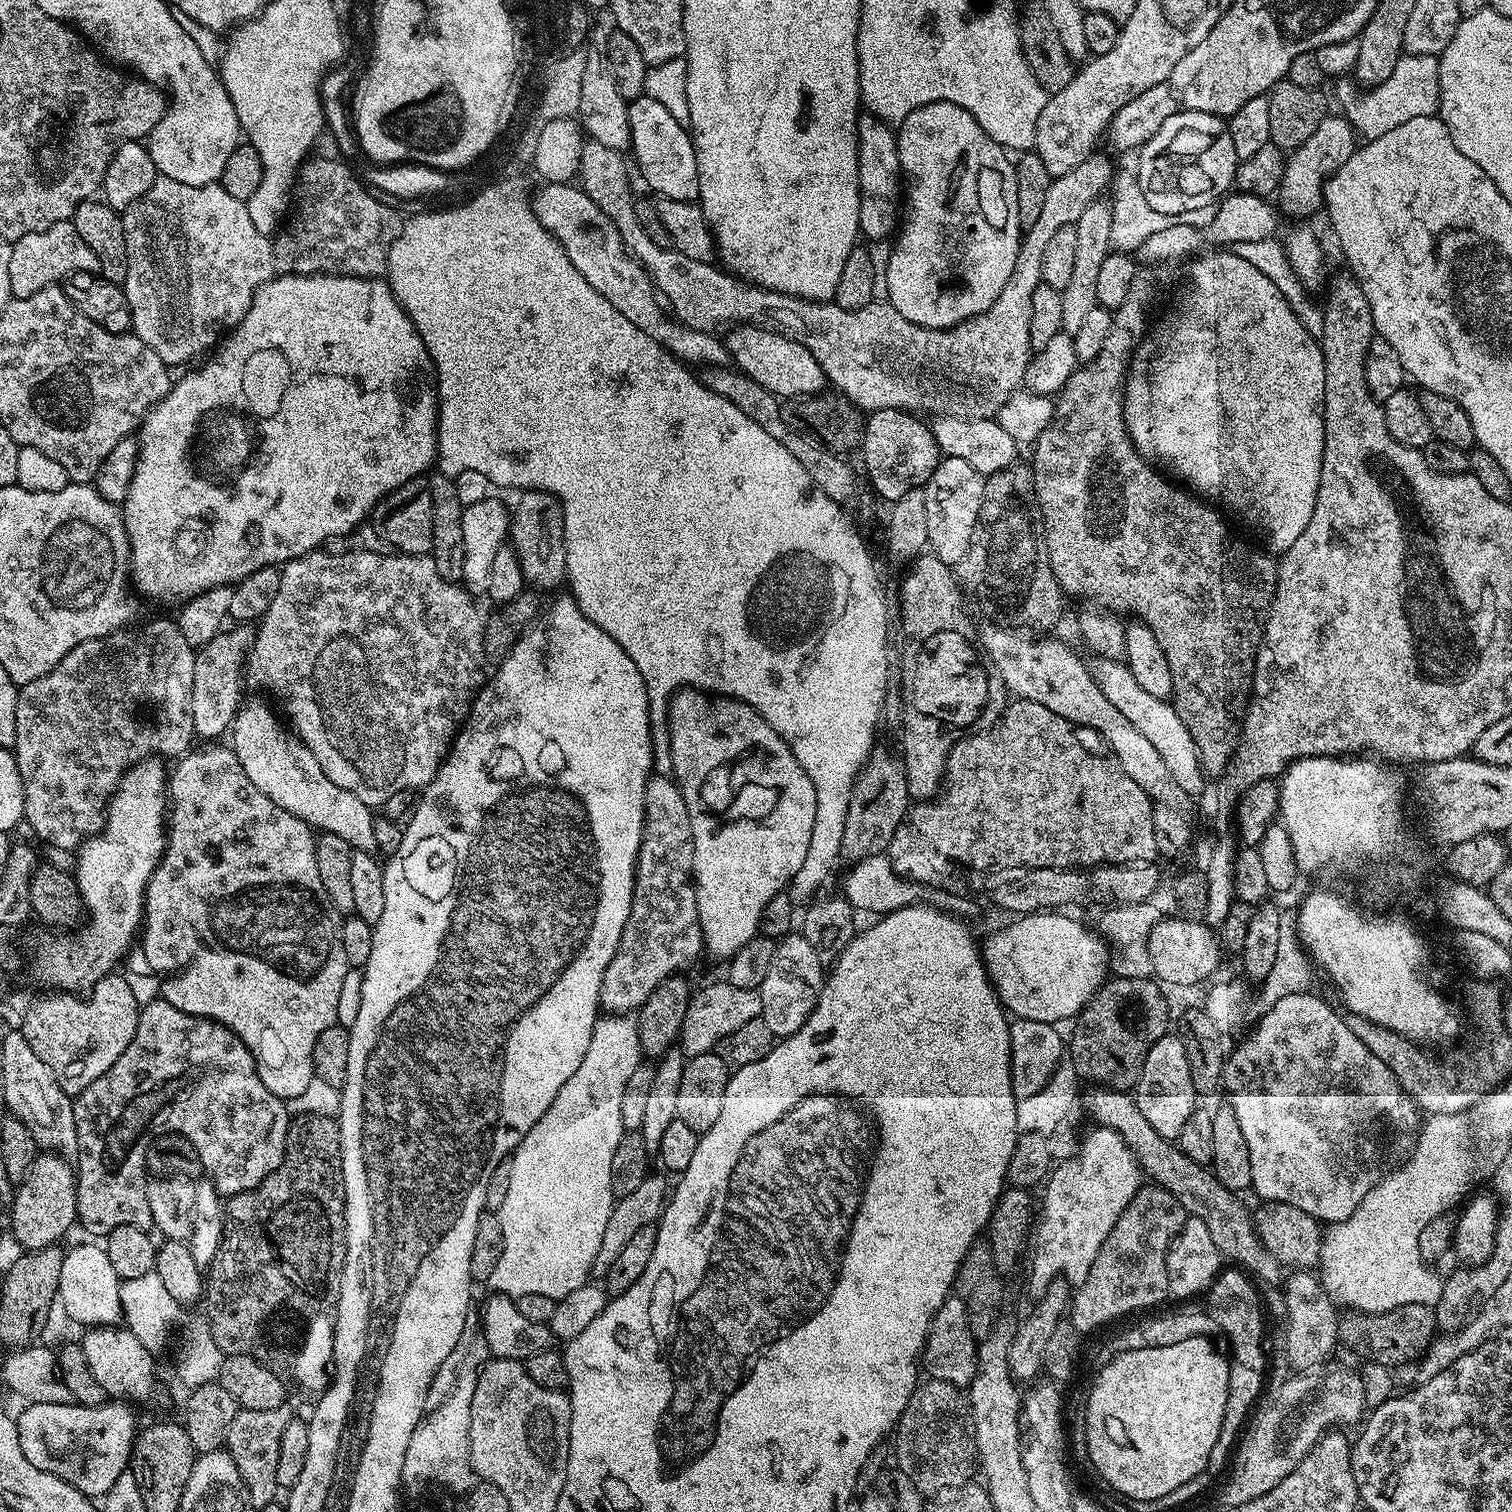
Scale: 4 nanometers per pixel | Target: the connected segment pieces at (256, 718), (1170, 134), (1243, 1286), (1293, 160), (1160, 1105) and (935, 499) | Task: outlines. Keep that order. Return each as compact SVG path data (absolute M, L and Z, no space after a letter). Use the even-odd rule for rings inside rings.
M245 703L236 713L230 729L230 747L238 762L242 762L246 778L250 778L250 782L254 782L254 786L258 786L258 790L270 798L270 802L282 806L282 810L294 814L317 833L338 834L338 838L350 842L353 850L375 853L376 816L373 809L350 790L334 786L334 782L326 778L326 770L318 766L318 758L310 754L308 747L300 741L295 731L286 727L281 717L280 720L264 704Z
M1179 112L1174 118L1166 118L1166 122L1158 126L1158 134L1139 149L1138 156L1142 194L1146 194L1146 202L1166 218L1184 218L1187 212L1211 209L1233 187L1236 179L1238 161L1234 138L1230 138L1225 117L1209 112Z
M1228 1266L1212 1281L1212 1287L1206 1294L1212 1298L1211 1312L1216 1312L1214 1322L1217 1323L1219 1331L1223 1335L1228 1335L1228 1340L1232 1343L1231 1359L1237 1364L1246 1366L1249 1370L1263 1373L1268 1364L1268 1356L1264 1350L1266 1312L1262 1307L1261 1293L1259 1291L1256 1293L1255 1286L1257 1287L1239 1267Z
M1336 114L1333 120L1332 117L1323 120L1318 130L1310 134L1310 138L1306 138L1306 142L1287 157L1278 193L1281 206L1292 216L1308 216L1315 208L1319 209L1324 199L1325 180L1344 165L1346 158L1352 156L1357 146L1357 133L1343 115ZM1330 136L1340 136L1340 140Z
M1179 1035L1163 1036L1158 1038L1158 1042L1154 1042L1154 1046L1150 1046L1150 1054L1146 1054L1142 1074L1134 1089L1134 1099L1138 1110L1142 1110L1142 1118L1146 1118L1146 1122L1150 1122L1150 1126L1154 1126L1154 1130L1162 1134L1162 1138L1179 1141L1182 1126L1186 1126L1186 1118L1190 1118L1190 1114L1194 1114L1198 1107L1194 1082L1190 1082L1186 1046Z
M944 456L923 487L926 494L926 530L930 552L944 564L958 566L966 558L966 550L976 528L978 510L982 506L984 482L985 477L981 476L978 470L974 470L970 462Z

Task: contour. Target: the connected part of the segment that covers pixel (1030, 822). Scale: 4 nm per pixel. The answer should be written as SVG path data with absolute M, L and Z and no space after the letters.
M1013 699L1004 709L1000 723L977 736L967 736L960 740L948 752L948 767L944 770L942 791L931 802L916 802L908 809L908 815L898 826L894 838L887 850L888 861L892 869L901 878L912 880L916 884L924 884L934 888L943 888L948 879L956 872L956 867L973 868L976 872L988 872L991 868L1062 868L1065 870L1091 870L1097 866L1113 864L1142 864L1153 859L1152 842L1152 809L1154 800L1122 770L1118 758L1106 751L1106 745L1099 734L1092 728L1081 728L1071 724L1062 714L1054 714L1054 710L1046 710L1046 706L1038 706L1038 702Z

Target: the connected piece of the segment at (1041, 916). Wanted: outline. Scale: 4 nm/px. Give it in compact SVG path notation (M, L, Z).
M1060 910L1020 914L1013 919L1016 920L1013 924L990 933L982 940L984 969L988 972L988 979L996 989L1000 1003L1015 1019L1055 1025L1059 1025L1060 1020L1071 1021L1092 1001L1109 975L1107 972L1108 970L1110 972L1110 960L1108 964L1110 950L1105 941L1103 939L1100 941L1086 925L1079 924L1074 917L1063 916L1064 914Z

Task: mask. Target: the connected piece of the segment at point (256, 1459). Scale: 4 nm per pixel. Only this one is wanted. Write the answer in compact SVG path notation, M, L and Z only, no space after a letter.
M285 1406L274 1410L250 1410L240 1408L234 1422L230 1422L230 1430L226 1441L226 1449L238 1466L243 1482L249 1491L252 1504L256 1510L262 1510L267 1504L277 1499L276 1492L280 1488L278 1482L278 1445L282 1442L282 1434L286 1431L286 1422L294 1419L291 1407Z

